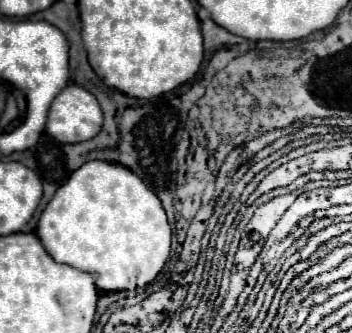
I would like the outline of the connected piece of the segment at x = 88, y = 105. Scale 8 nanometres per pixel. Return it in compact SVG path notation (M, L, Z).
M68 85L54 99L46 131L60 143L80 143L96 137L102 129L102 109L92 93Z

